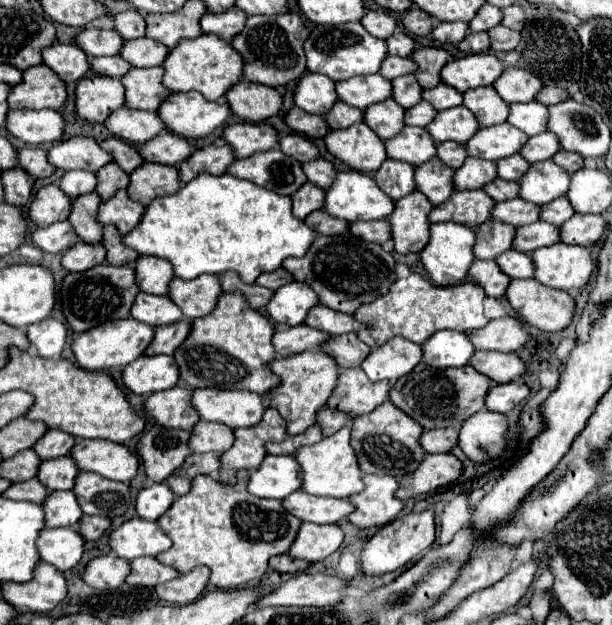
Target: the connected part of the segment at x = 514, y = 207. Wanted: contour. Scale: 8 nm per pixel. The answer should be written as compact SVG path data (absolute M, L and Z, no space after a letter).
M514 198L514 200L498 202L492 216L494 220L500 220L512 226L526 226L526 224L534 224L540 220L540 210L542 210L540 204Z

